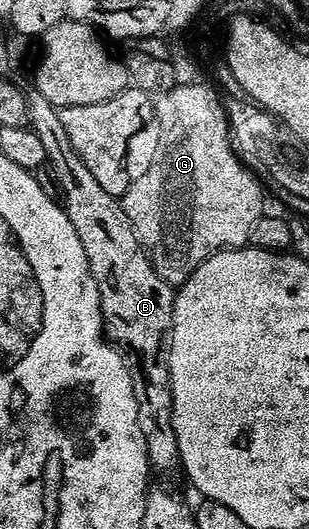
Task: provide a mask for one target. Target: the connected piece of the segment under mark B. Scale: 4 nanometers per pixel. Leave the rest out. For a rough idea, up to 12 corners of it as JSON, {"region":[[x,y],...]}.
{"region":[[28,95],[29,129],[135,388],[150,467],[177,470],[167,339],[174,287],[120,201]]}

